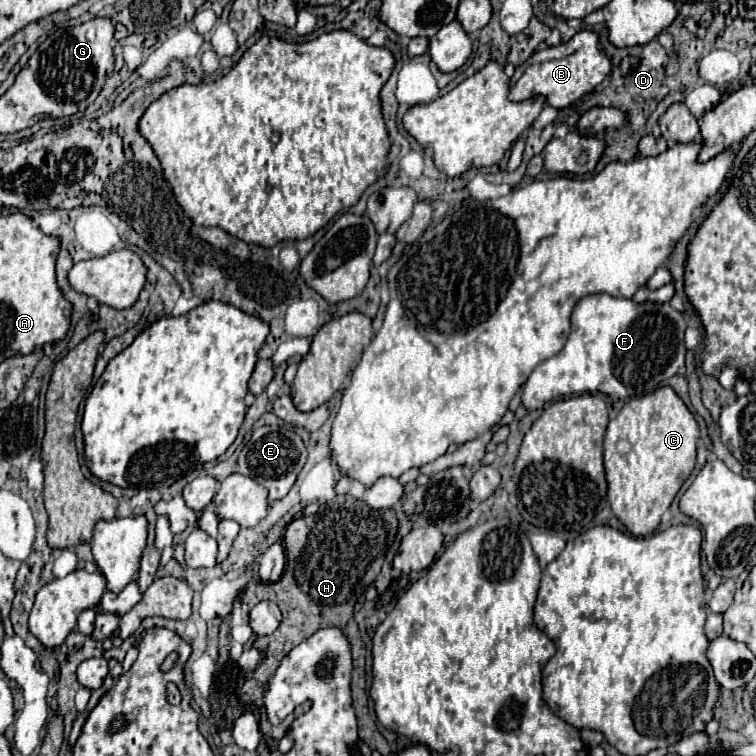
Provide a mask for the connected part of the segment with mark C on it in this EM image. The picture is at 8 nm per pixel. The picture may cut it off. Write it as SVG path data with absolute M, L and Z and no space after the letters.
M663 386L653 394L631 398L617 418L609 422L603 440L603 463L607 476L607 500L615 514L615 518L633 534L633 536L649 536L661 522L663 512L673 502L675 494L689 478L695 466L695 446L699 440L699 426L683 400L673 392L673 388Z

